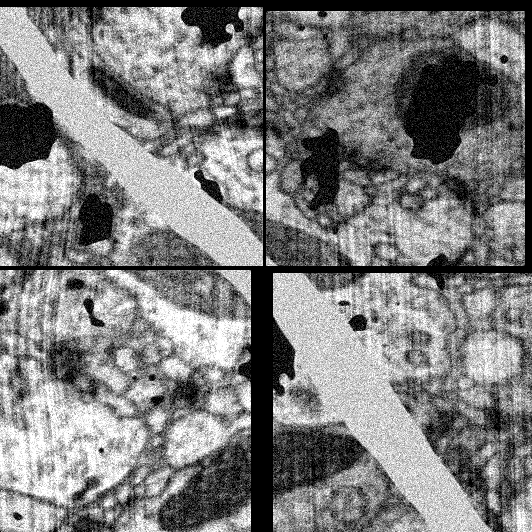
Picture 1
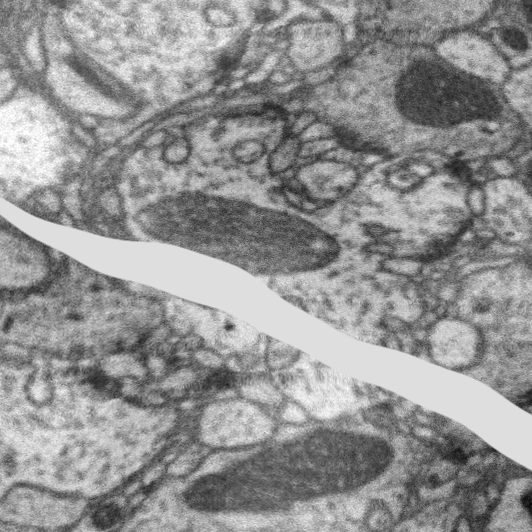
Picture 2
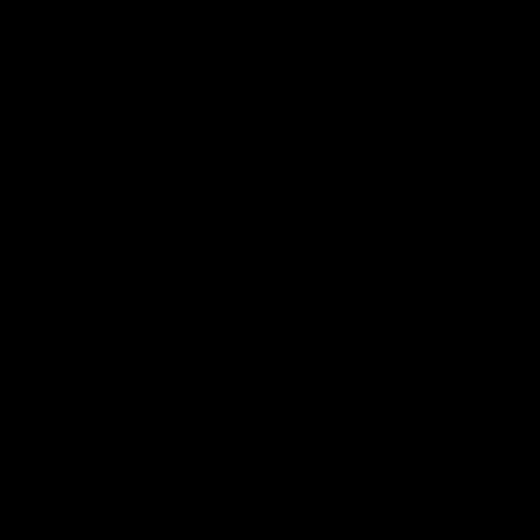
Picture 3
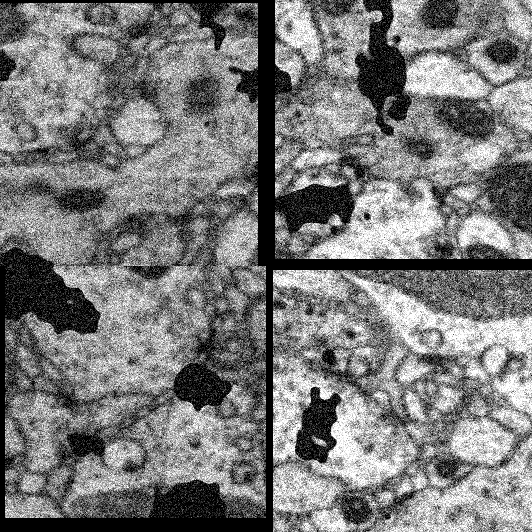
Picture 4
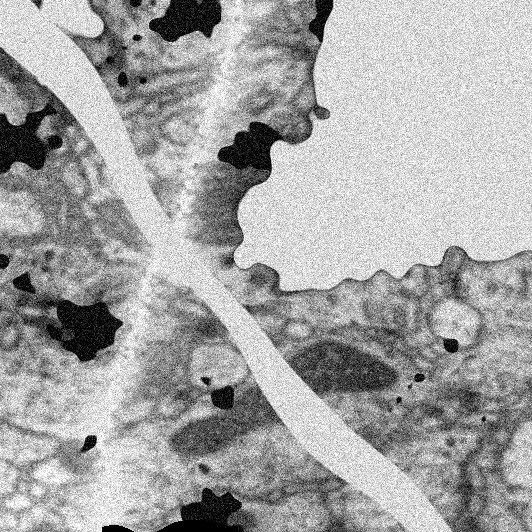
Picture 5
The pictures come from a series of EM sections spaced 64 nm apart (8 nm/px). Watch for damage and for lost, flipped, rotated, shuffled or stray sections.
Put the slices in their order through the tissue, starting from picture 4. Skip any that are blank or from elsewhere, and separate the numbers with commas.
4, 5, 2, 1

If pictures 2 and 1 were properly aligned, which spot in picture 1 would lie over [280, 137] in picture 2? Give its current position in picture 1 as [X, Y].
[288, 151]

